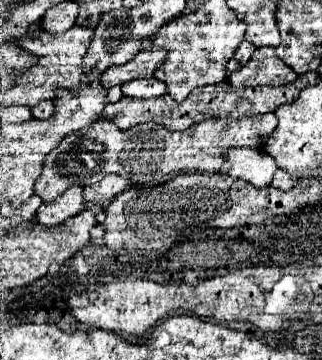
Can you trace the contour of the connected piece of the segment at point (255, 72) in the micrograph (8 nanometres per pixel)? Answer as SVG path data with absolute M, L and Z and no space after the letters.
M260 47L254 51L252 59L240 69L230 73L228 81L236 87L256 87L256 85L286 85L294 81L298 73L282 63L270 47Z

